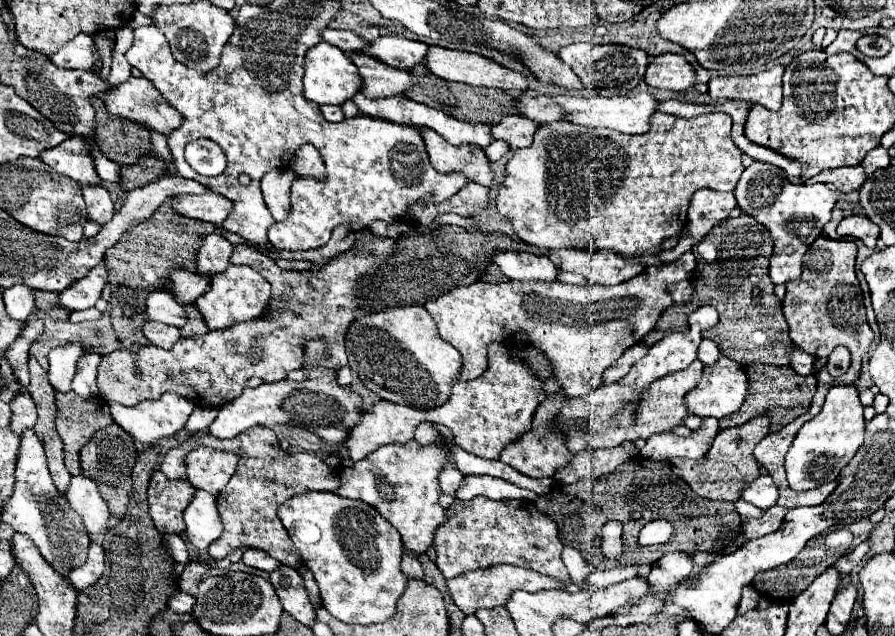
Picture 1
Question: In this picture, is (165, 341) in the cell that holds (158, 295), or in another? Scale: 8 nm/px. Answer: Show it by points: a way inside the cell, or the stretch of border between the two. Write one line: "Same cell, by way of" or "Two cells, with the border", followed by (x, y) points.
Two cells, with the border (148, 320), (162, 322), (163, 324), (176, 326), (177, 328), (181, 329)

